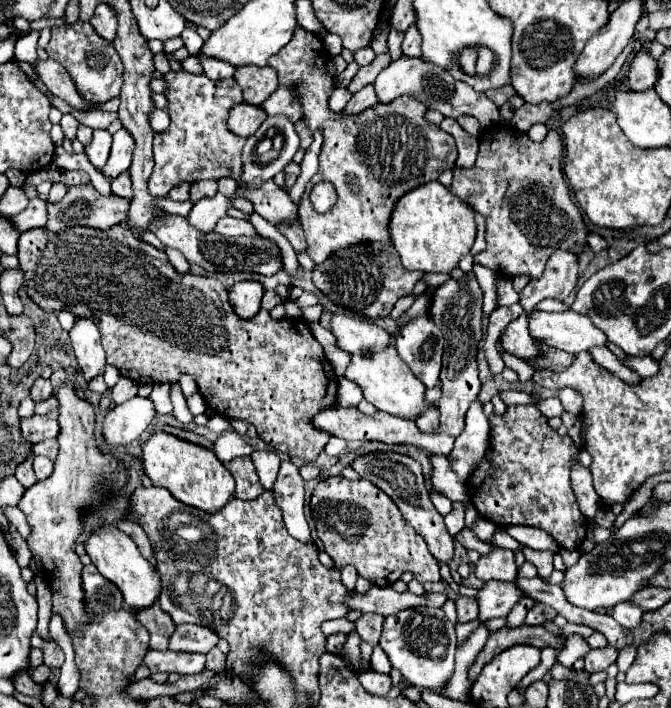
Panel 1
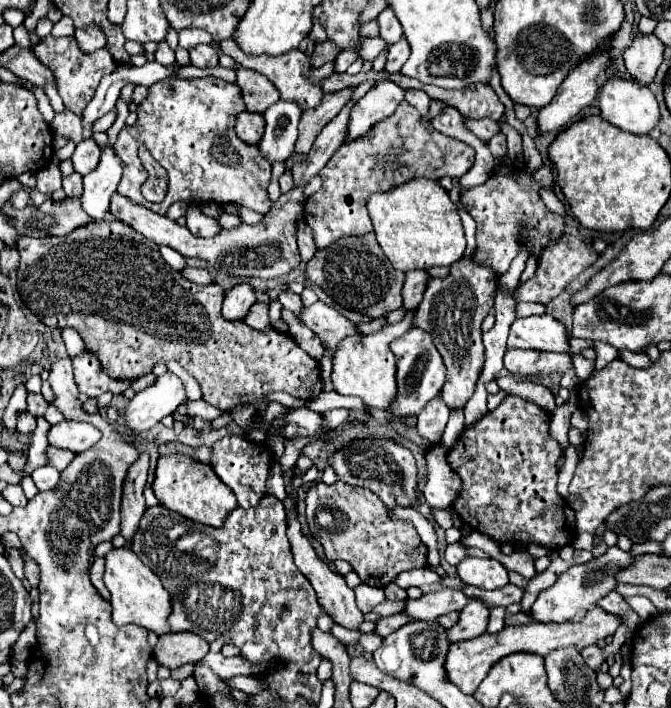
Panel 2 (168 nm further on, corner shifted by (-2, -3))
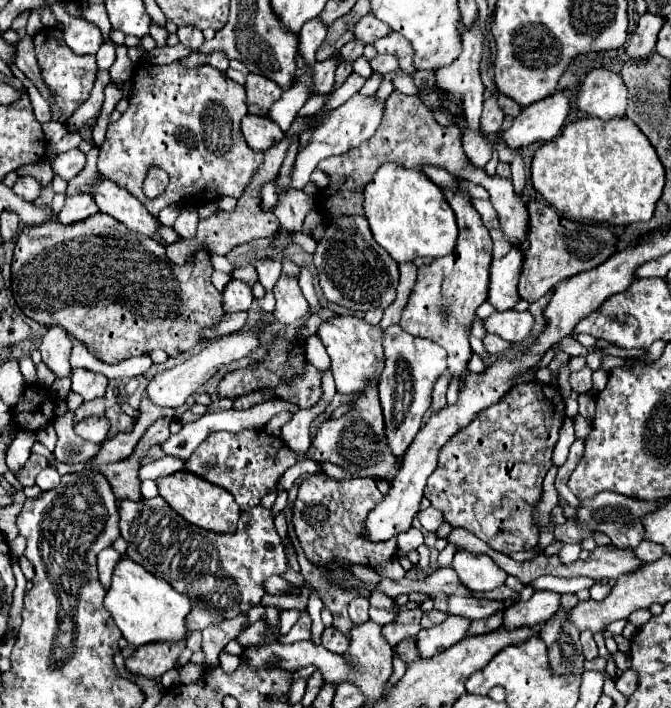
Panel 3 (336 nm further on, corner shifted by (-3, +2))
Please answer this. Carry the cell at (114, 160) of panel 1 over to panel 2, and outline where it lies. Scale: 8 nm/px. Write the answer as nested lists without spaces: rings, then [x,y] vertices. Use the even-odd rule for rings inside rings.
[[[113,147],[103,149],[101,161],[95,171],[83,177],[83,197],[81,203],[85,207],[85,213],[93,215],[93,219],[103,219],[109,211],[109,199],[117,191],[117,185],[121,181],[123,163],[121,157],[117,157]]]

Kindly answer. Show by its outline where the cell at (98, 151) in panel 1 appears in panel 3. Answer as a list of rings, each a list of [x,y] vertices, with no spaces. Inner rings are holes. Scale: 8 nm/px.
[[[74,148],[74,150],[68,150],[66,154],[60,154],[52,162],[52,172],[68,182],[82,170],[84,164],[86,164],[86,156],[78,148]]]

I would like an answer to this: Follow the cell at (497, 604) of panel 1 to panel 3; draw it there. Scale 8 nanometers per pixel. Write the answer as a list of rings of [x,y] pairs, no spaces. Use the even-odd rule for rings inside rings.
[[[448,616],[442,624],[428,628],[428,630],[420,630],[414,638],[416,648],[418,648],[418,656],[432,658],[432,656],[440,654],[442,650],[454,646],[458,640],[462,640],[466,636],[468,626],[470,626],[468,618]]]

